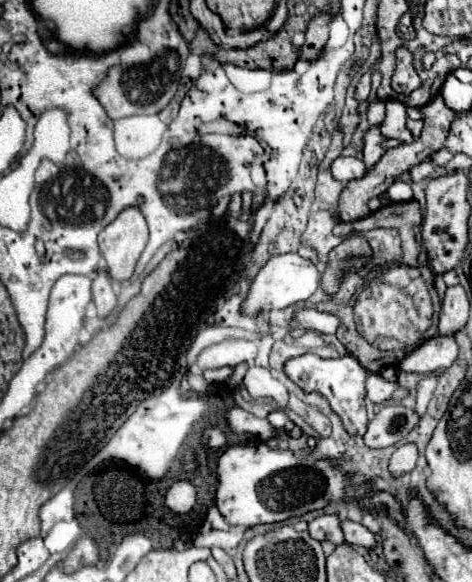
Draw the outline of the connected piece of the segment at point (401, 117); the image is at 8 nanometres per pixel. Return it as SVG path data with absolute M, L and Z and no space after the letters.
M392 99L386 101L386 119L380 125L384 137L398 137L400 131L406 129L406 105Z

